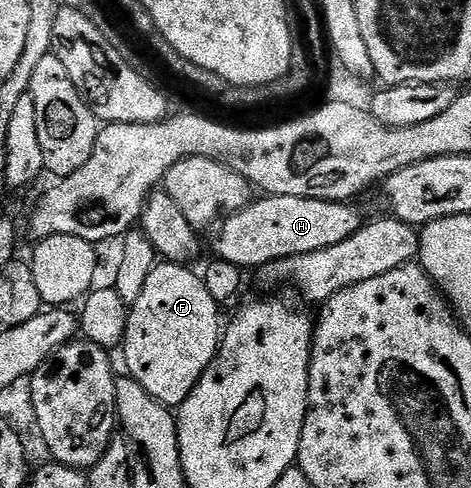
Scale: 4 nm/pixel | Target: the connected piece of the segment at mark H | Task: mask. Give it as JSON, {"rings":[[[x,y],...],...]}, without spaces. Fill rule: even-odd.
{"rings":[[[263,195],[258,199],[221,221],[218,237],[214,240],[214,252],[218,255],[215,257],[221,263],[234,264],[243,270],[261,270],[277,260],[337,246],[339,242],[344,242],[344,238],[352,238],[352,234],[361,230],[364,223],[364,217],[350,202],[299,196]]]}

